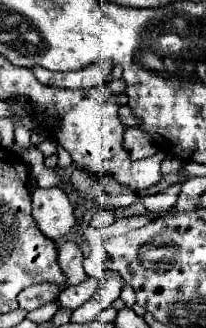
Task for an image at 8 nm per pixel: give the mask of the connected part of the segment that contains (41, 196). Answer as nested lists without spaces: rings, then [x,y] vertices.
[[[36,188],[32,192],[32,216],[50,240],[68,234],[76,222],[74,208],[60,188]]]

